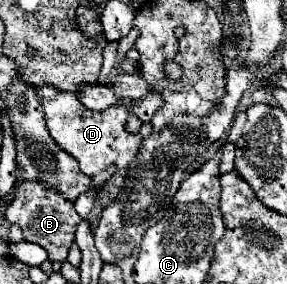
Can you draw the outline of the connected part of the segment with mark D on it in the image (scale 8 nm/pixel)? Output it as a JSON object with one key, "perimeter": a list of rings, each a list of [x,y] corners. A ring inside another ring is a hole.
{"perimeter":[[[41,85],[35,87],[35,91],[45,111],[49,135],[57,141],[59,147],[63,147],[65,153],[77,159],[81,173],[93,177],[113,163],[117,165],[117,169],[127,169],[129,163],[137,157],[141,135],[131,135],[125,129],[129,107],[117,103],[105,111],[89,111],[73,93],[63,93],[53,85]]]}

